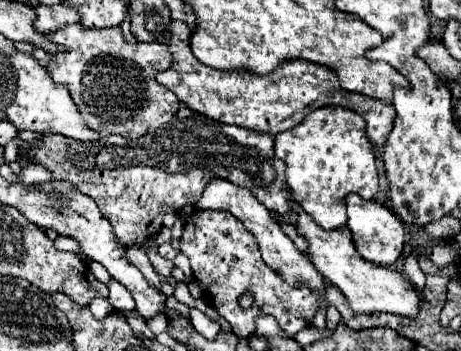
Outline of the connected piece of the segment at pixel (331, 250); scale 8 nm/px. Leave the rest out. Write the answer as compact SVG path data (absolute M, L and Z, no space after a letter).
M296 206L294 212L298 214L296 228L308 240L308 254L312 264L330 284L340 288L340 292L346 296L346 300L350 302L350 308L356 310L356 314L386 312L386 314L416 318L416 314L420 312L420 294L406 276L386 266L376 266L360 258L360 254L356 252L352 244L350 230L346 226L336 230L324 230L300 206Z

